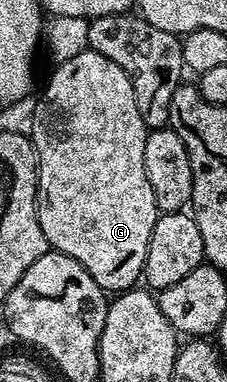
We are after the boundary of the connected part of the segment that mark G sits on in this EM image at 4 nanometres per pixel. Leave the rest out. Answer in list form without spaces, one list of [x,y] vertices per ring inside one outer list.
[[[89,50],[51,70],[52,77],[36,104],[30,131],[38,165],[36,221],[42,226],[42,234],[46,234],[49,245],[74,258],[74,262],[81,264],[105,293],[126,292],[141,279],[150,234],[158,217],[154,190],[150,190],[144,161],[150,129],[142,122],[142,114],[138,114],[130,78],[126,78],[110,58],[102,58],[102,54]]]

